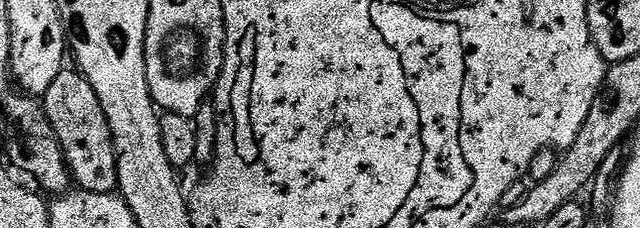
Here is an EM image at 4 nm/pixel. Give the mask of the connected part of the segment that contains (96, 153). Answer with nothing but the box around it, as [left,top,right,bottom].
[44,68,118,193]

